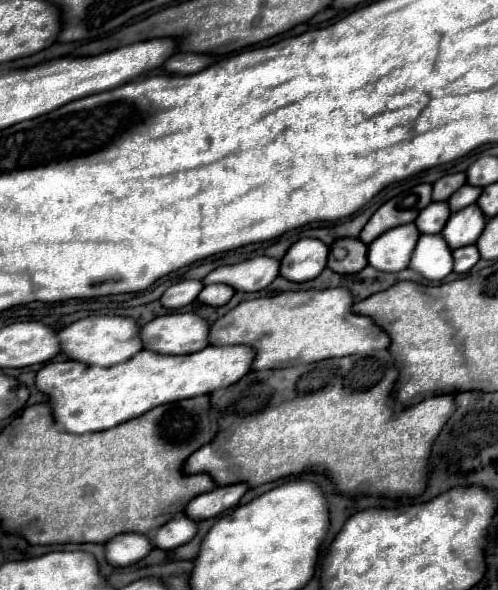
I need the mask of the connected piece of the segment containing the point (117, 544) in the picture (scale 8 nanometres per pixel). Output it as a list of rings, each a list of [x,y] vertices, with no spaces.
[[[119,534],[113,540],[105,542],[105,560],[115,566],[131,566],[145,558],[153,550],[151,542],[141,534]]]

